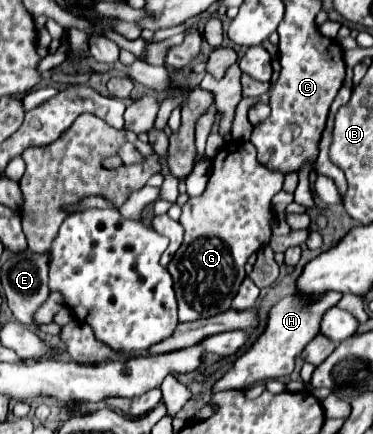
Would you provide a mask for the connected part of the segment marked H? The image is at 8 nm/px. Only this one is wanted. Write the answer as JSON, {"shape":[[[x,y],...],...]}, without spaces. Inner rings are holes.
{"shape":[[[326,293],[322,299],[310,301],[306,297],[292,295],[292,297],[284,297],[282,301],[278,301],[270,309],[270,313],[268,313],[266,329],[262,331],[262,335],[250,345],[250,349],[246,349],[234,361],[234,365],[224,373],[224,377],[212,387],[212,393],[228,391],[228,389],[246,389],[248,385],[254,385],[256,381],[264,381],[264,379],[284,379],[284,377],[288,377],[292,373],[292,369],[294,369],[296,355],[320,331],[322,315],[326,313],[328,307],[336,305],[340,297],[342,297],[340,293]]]}

